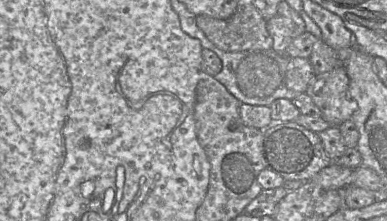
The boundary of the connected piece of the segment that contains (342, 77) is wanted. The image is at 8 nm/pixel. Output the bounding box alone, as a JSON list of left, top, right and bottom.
[306,65,357,126]

